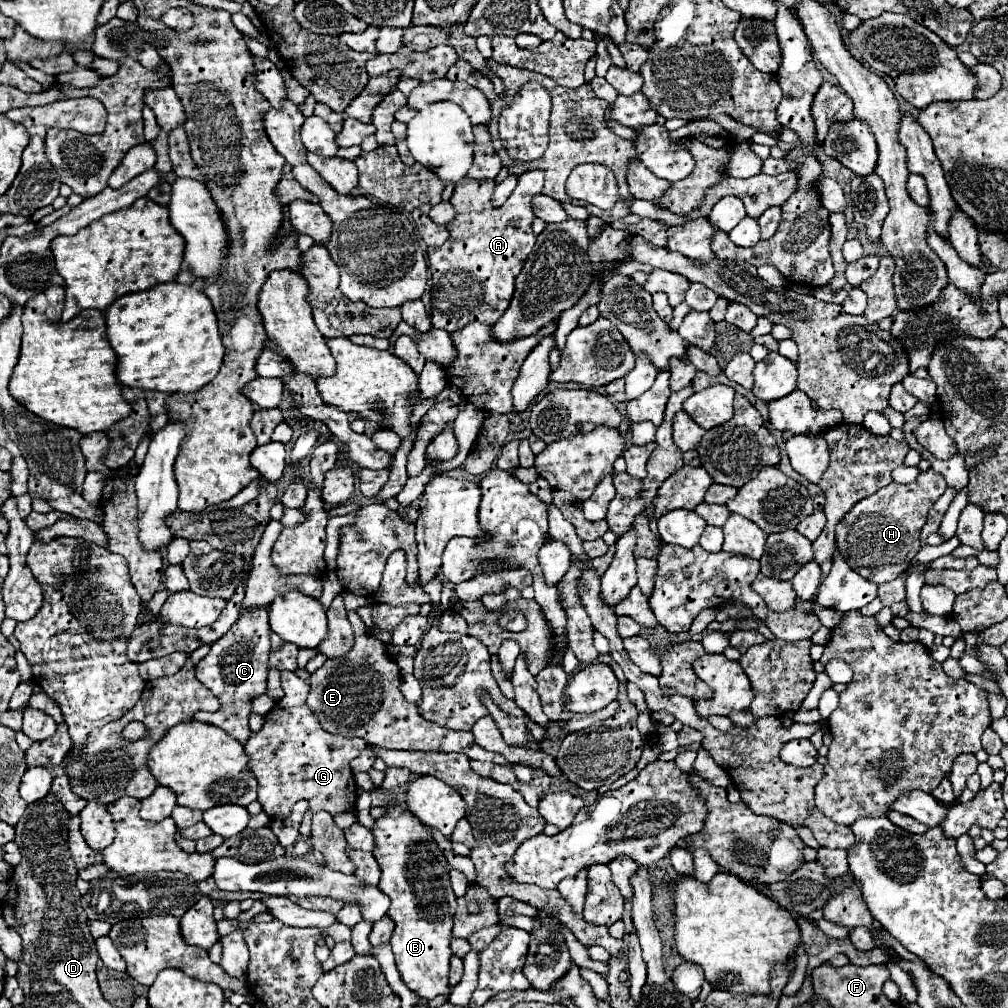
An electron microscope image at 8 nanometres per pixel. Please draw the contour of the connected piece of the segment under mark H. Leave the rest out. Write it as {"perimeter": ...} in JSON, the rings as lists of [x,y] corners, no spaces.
{"perimeter":[[[933,470],[927,474],[929,482],[897,484],[892,481],[889,486],[859,500],[837,524],[835,536],[839,554],[843,554],[851,570],[855,570],[859,576],[881,584],[895,580],[899,574],[903,574],[903,570],[907,570],[911,558],[921,548],[920,531],[927,520],[929,508],[947,488],[947,482],[941,474]]]}

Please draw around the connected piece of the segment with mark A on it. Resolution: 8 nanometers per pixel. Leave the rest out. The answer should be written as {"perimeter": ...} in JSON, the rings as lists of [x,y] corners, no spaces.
{"perimeter":[[[529,170],[519,176],[519,184],[513,190],[513,194],[507,198],[507,202],[501,208],[491,206],[495,182],[493,180],[473,180],[467,178],[463,184],[459,184],[453,192],[451,204],[455,208],[455,218],[447,224],[449,238],[441,246],[429,248],[429,270],[431,270],[431,298],[433,298],[433,312],[431,312],[431,324],[435,328],[443,328],[447,332],[461,330],[469,322],[487,322],[495,324],[503,312],[507,310],[511,302],[511,294],[515,292],[515,278],[523,270],[523,262],[533,250],[535,234],[531,230],[531,224],[535,220],[531,198],[541,192],[543,188],[543,172],[541,170]]]}

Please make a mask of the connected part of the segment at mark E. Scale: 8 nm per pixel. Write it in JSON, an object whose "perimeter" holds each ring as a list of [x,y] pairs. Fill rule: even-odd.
{"perimeter":[[[353,610],[347,612],[347,618],[355,632],[355,646],[351,654],[345,654],[343,658],[327,660],[309,678],[311,692],[307,698],[307,706],[317,714],[323,730],[343,736],[359,736],[369,746],[379,746],[389,750],[463,752],[471,760],[507,764],[507,760],[501,754],[477,746],[469,730],[447,730],[421,718],[417,704],[407,702],[399,690],[401,672],[395,660],[385,652],[385,644],[377,642],[365,630],[363,620],[357,616],[357,612]]]}

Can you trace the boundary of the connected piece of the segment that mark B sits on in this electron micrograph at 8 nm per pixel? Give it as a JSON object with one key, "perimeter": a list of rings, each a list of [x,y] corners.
{"perimeter":[[[395,800],[385,806],[385,814],[375,820],[371,832],[375,836],[373,856],[381,866],[379,890],[391,900],[387,916],[395,922],[391,946],[401,980],[419,998],[433,1000],[435,996],[449,996],[449,942],[457,908],[457,898],[449,882],[449,864],[427,826],[409,810],[401,810]]]}

